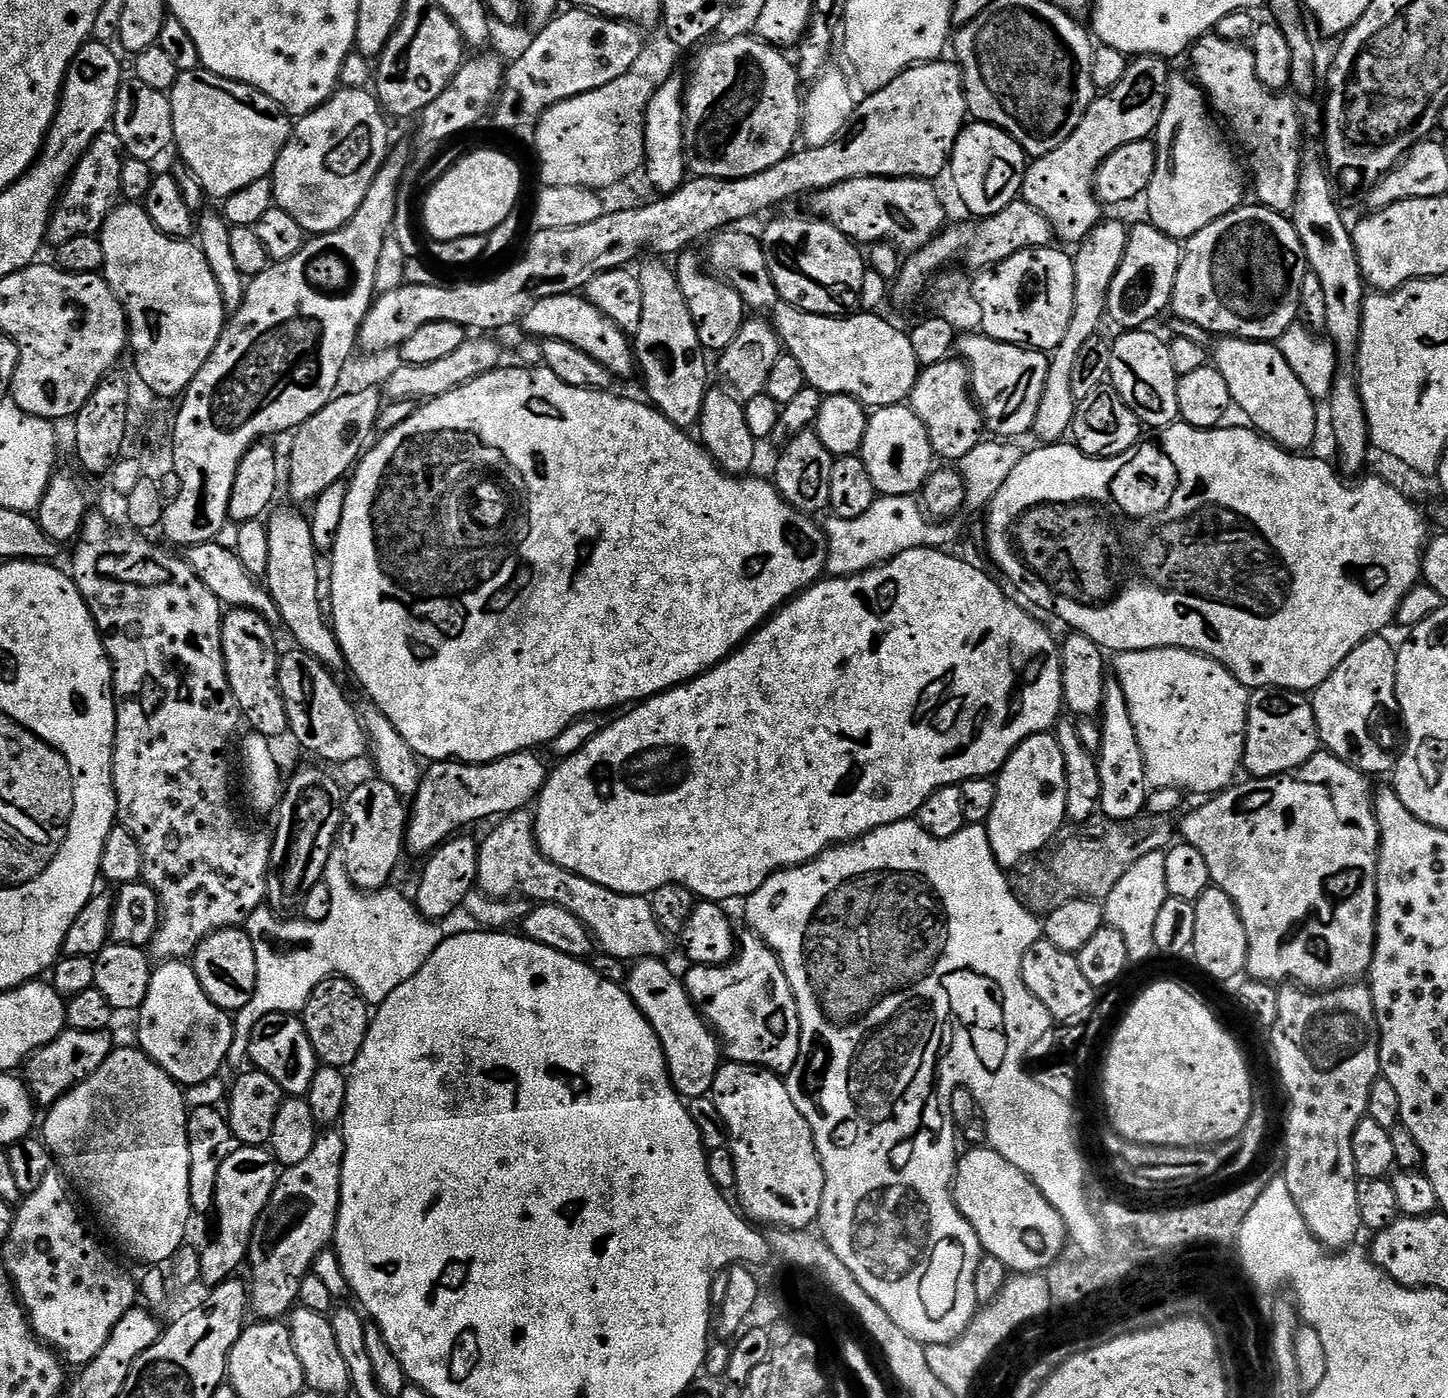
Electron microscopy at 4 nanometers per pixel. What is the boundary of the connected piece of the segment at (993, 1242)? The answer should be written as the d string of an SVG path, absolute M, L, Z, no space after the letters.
M972 1146L969 1152L959 1157L956 1165L954 1195L958 1210L970 1222L980 1240L980 1247L985 1253L998 1262L1002 1262L1016 1274L1040 1274L1049 1267L1050 1262L1061 1259L1066 1231L1062 1214L1046 1200L1038 1186L1031 1181L1018 1166L1006 1162L1002 1154L998 1154L991 1146Z

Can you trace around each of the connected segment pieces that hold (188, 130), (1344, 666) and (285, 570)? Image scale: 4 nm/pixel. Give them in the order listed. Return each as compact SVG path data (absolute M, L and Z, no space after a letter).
M203 66L190 70L189 72L182 72L180 77L174 82L170 99L172 101L172 117L174 118L174 134L172 138L175 151L180 151L179 159L196 175L198 182L202 185L205 193L207 193L209 197L217 196L217 198L223 198L234 194L238 190L242 190L242 186L250 186L250 182L258 182L259 180L265 179L265 177L271 173L273 166L275 166L278 154L284 149L286 142L292 136L293 121L290 119L288 113L280 107L280 104L274 102L274 98L262 94L257 88L249 84L243 84L237 80L227 80L218 74L208 72Z
M1377 634L1363 640L1340 663L1338 670L1334 670L1334 674L1330 674L1330 678L1318 685L1310 696L1321 745L1351 768L1356 768L1372 778L1377 778L1376 776L1383 772L1391 773L1394 768L1394 756L1384 749L1384 744L1376 733L1376 728L1382 727L1398 708L1397 649L1394 644L1392 648L1391 642L1383 640L1384 638Z
M295 507L280 508L267 517L269 536L269 566L266 587L280 615L279 623L288 627L296 639L295 647L309 652L329 670L345 667L344 655L332 625L326 619L326 608L320 605L320 564L314 546L314 534L310 534L311 519Z

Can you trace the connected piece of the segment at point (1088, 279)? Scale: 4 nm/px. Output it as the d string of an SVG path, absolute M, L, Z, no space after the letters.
M1107 220L1097 224L1074 252L1074 314L1070 318L1070 326L1066 326L1066 338L1058 342L1058 346L1052 349L1048 357L1046 386L1042 402L1038 402L1038 414L1034 418L1031 430L1031 435L1037 436L1041 445L1061 443L1072 429L1078 403L1072 390L1078 353L1082 351L1082 346L1087 340L1094 338L1101 331L1100 323L1105 323L1110 282L1114 282L1114 274L1118 274L1118 266L1122 266L1122 254L1126 254L1129 225L1124 225L1120 220Z

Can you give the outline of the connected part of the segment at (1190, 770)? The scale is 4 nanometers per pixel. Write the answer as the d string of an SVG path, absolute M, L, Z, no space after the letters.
M1155 648L1154 650L1134 650L1133 652L1121 652L1115 657L1116 672L1114 678L1122 686L1122 694L1126 694L1126 706L1130 712L1130 722L1134 724L1134 730L1138 736L1138 746L1141 747L1144 769L1149 785L1153 789L1173 788L1183 794L1193 792L1199 798L1211 798L1217 792L1223 792L1237 779L1236 771L1241 771L1244 762L1244 743L1246 742L1246 726L1248 725L1248 697L1249 689L1244 687L1238 678L1228 668L1224 668L1216 660L1209 656L1203 656L1201 652L1191 652L1185 648Z

